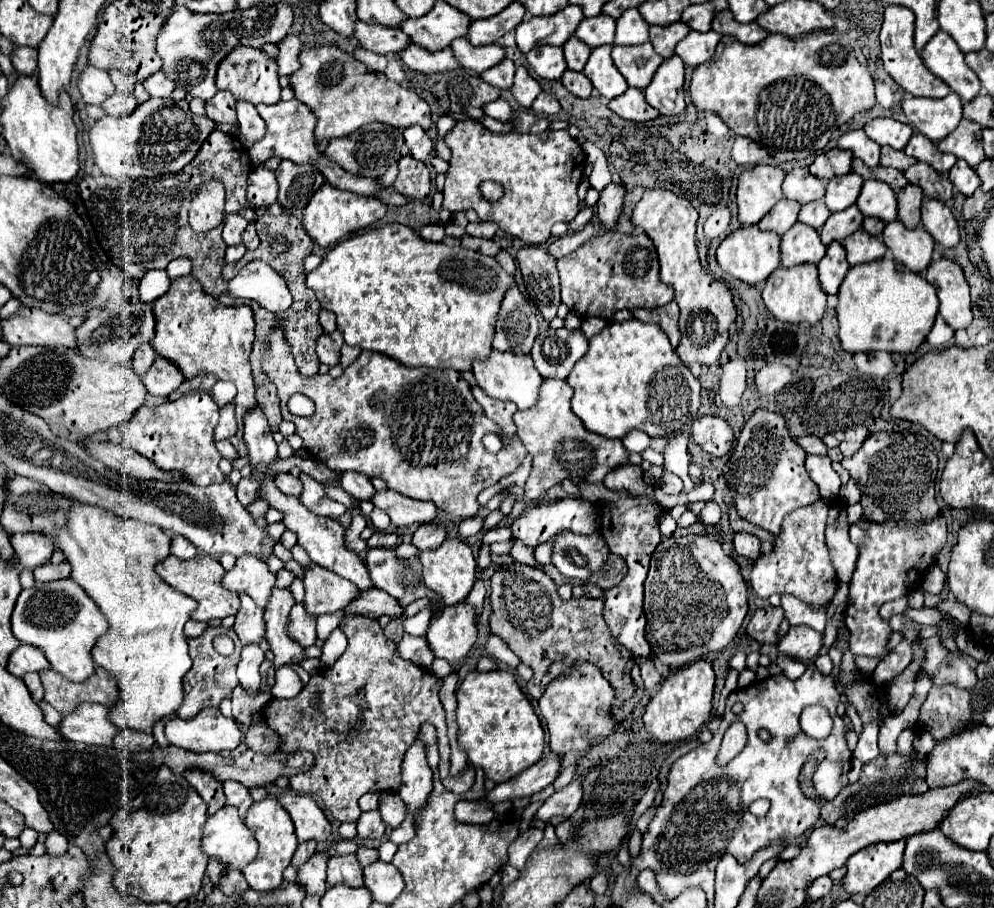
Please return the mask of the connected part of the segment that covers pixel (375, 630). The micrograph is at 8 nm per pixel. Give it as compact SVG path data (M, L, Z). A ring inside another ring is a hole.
M344 617L344 619L350 619L352 625L344 627L344 633L348 637L348 647L342 653L342 657L332 667L320 669L320 673L310 679L310 683L304 687L304 691L298 697L294 697L294 699L272 699L262 709L264 721L280 737L284 737L280 751L286 751L286 753L310 751L316 757L314 769L290 777L290 787L296 793L312 795L314 799L322 801L324 807L340 823L358 821L358 817L360 817L358 799L362 795L372 793L372 791L382 793L388 789L396 791L400 787L402 757L404 757L406 749L412 745L420 725L430 723L436 727L436 737L440 737L438 739L438 751L440 751L438 769L440 769L440 779L442 779L444 787L452 793L466 793L474 783L474 769L468 767L460 775L450 775L451 750L448 737L438 735L438 733L446 733L444 709L442 709L442 703L438 699L438 691L440 691L442 681L436 679L432 673L428 673L426 669L402 659L398 653L398 645L394 641L386 639L386 635L384 635L384 631L376 619L370 619L370 617ZM314 693L320 693L320 709L312 709L312 705L310 705ZM362 697L368 701L368 709L360 707Z

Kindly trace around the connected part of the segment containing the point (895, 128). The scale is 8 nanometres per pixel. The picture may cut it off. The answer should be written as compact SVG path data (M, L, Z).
M872 119L864 127L864 131L878 145L890 145L894 149L904 149L908 139L914 133L914 129L910 125L904 125L894 119Z

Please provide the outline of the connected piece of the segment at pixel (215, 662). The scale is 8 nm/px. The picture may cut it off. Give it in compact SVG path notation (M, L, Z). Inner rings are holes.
M210 627L200 637L188 637L188 647L190 647L190 657L192 657L192 669L184 675L184 703L178 709L180 719L194 717L194 713L198 713L198 709L202 709L206 705L218 707L222 699L232 695L234 687L238 685L236 665L240 661L240 651L242 651L242 643L238 641L238 635L232 629L224 629L224 627ZM220 633L226 633L234 641L234 653L228 657L222 657L212 647L212 639Z

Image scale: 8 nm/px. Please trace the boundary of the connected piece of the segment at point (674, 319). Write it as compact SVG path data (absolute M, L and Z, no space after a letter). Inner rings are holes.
M670 301L668 305L662 305L662 307L656 307L650 311L650 319L656 321L662 331L668 335L672 347L676 349L678 343L680 343L680 329L678 329L678 305L676 301Z

